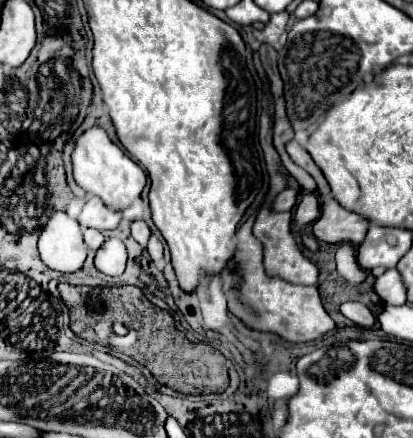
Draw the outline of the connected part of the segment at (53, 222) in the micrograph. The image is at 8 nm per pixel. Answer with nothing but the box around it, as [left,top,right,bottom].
[39,212,87,272]

